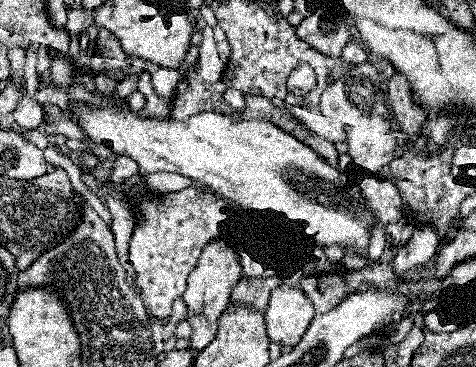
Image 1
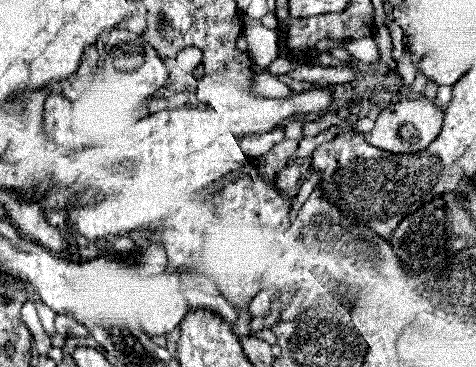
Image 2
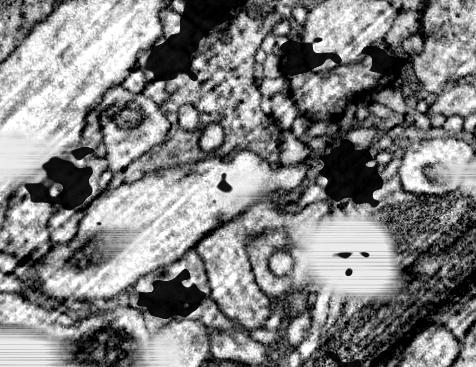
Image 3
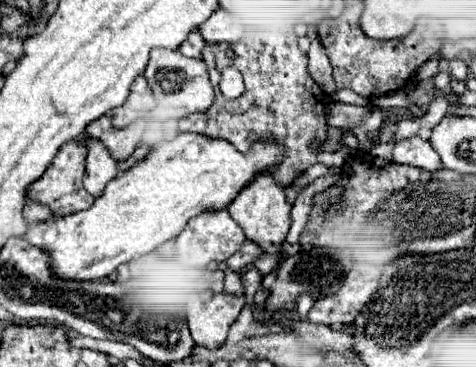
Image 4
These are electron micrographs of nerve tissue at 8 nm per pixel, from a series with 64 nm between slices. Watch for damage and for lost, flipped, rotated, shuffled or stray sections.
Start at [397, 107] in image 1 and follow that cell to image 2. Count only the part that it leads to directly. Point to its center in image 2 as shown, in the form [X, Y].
[75, 88]

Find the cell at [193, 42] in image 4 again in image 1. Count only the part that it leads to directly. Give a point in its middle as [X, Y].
[353, 54]

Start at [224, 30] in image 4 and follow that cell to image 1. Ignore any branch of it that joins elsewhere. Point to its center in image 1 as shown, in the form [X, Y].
[326, 31]

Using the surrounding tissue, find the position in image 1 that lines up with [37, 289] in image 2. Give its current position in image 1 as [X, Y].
[408, 310]

